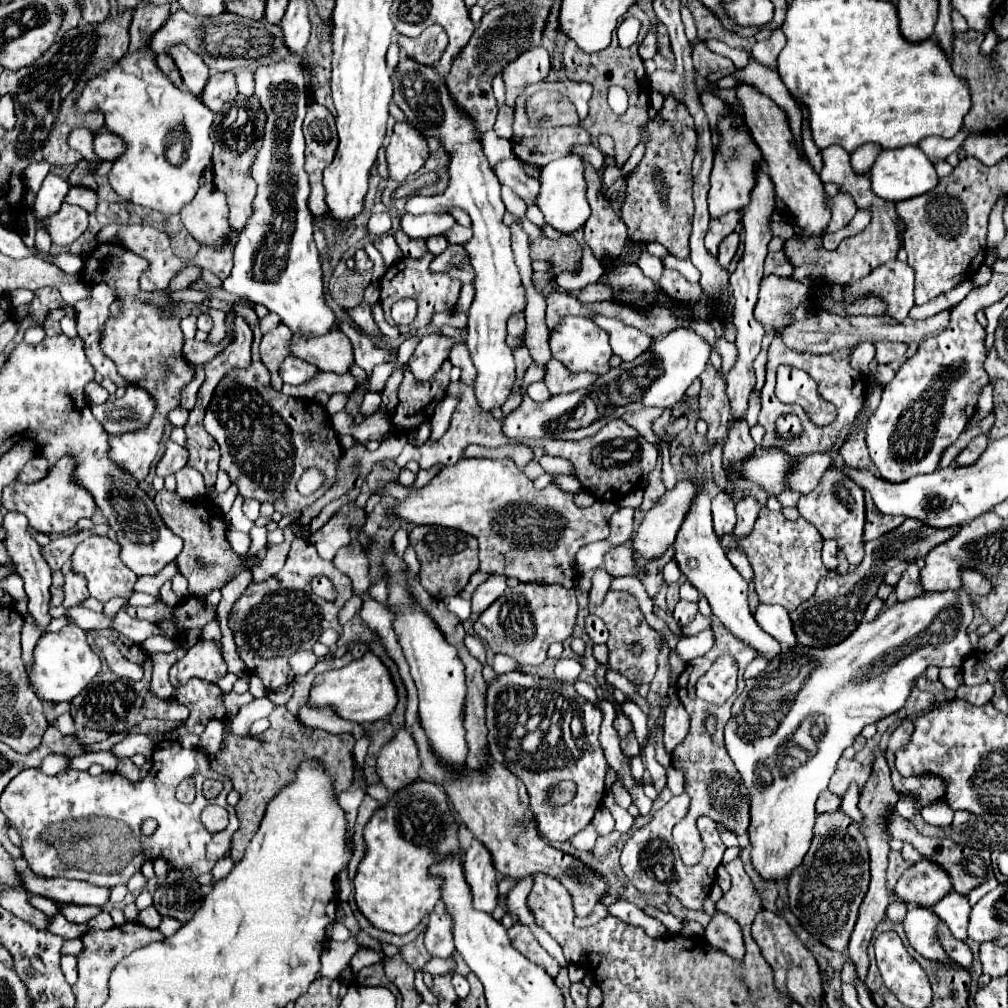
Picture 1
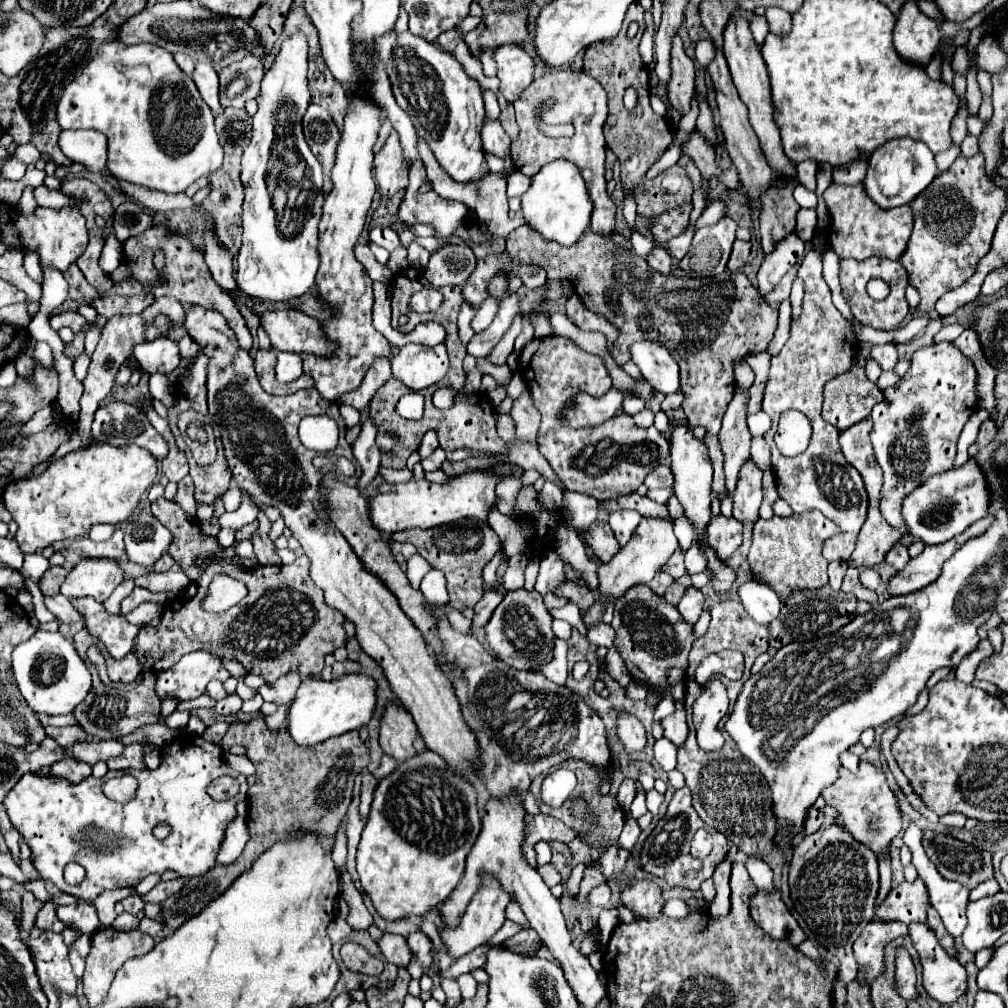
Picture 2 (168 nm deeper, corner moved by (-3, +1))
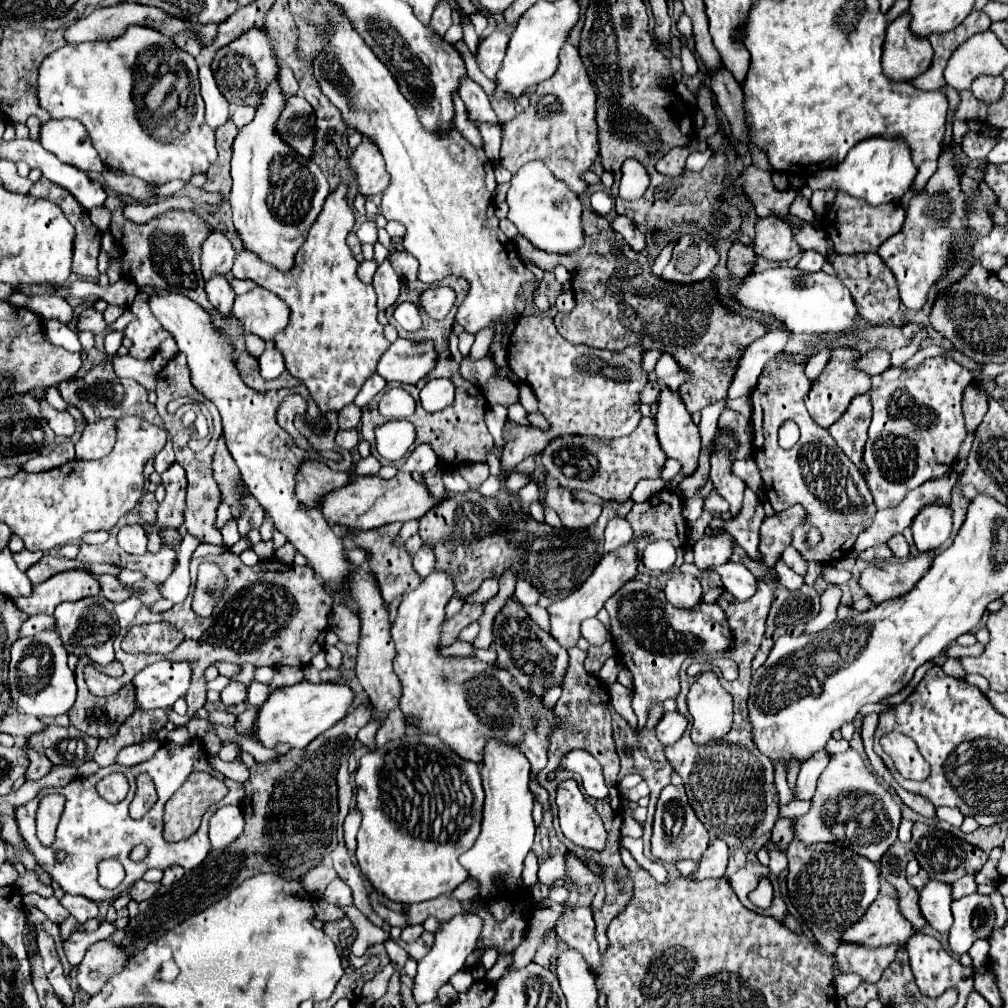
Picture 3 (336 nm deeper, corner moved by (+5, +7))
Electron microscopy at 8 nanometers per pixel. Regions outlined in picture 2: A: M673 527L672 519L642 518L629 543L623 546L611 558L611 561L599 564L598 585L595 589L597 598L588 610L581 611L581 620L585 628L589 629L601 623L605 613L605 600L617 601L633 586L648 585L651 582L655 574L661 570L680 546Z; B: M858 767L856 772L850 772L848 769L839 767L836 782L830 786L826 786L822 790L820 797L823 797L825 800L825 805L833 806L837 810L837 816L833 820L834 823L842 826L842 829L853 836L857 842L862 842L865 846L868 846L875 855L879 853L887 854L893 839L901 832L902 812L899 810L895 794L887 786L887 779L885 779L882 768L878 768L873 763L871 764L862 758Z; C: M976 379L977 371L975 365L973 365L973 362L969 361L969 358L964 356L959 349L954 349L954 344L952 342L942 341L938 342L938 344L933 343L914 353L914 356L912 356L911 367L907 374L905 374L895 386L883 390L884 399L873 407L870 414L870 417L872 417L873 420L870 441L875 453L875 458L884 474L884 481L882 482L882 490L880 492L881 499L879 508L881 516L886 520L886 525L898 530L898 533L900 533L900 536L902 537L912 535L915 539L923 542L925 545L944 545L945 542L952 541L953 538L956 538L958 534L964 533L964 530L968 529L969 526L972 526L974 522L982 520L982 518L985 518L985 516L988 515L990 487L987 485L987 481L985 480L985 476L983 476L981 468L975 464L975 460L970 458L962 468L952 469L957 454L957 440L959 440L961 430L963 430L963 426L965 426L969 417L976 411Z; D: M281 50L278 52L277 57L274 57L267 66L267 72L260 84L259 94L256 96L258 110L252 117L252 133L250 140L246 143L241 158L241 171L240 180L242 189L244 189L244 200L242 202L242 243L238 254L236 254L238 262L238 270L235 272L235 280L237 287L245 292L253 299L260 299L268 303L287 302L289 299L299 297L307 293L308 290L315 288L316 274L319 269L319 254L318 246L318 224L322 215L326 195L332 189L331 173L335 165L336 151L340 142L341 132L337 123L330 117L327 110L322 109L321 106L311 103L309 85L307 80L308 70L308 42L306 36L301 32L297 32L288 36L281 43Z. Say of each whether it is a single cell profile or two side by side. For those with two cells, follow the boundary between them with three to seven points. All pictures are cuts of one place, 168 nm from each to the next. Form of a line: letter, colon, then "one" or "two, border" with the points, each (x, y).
A: one
B: one
C: two, border (951, 469), (932, 476), (903, 501), (902, 512), (910, 534)
D: two, border (312, 103), (302, 115), (301, 131), (310, 151), (321, 165), (322, 189), (327, 193)

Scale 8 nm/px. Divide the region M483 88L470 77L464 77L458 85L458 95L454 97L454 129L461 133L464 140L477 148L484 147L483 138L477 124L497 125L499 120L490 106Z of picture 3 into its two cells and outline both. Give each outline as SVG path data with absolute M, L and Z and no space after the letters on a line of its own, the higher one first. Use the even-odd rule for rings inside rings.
M464 77L461 85L458 85L458 95L465 104L468 114L468 121L474 124L497 125L499 120L493 108L490 106L488 96L483 88L474 82L470 77Z
M459 95L454 97L454 129L461 133L464 140L467 140L469 144L477 148L484 147L483 138L479 132L479 129L476 127L476 124L468 121L467 110L465 109L465 104Z

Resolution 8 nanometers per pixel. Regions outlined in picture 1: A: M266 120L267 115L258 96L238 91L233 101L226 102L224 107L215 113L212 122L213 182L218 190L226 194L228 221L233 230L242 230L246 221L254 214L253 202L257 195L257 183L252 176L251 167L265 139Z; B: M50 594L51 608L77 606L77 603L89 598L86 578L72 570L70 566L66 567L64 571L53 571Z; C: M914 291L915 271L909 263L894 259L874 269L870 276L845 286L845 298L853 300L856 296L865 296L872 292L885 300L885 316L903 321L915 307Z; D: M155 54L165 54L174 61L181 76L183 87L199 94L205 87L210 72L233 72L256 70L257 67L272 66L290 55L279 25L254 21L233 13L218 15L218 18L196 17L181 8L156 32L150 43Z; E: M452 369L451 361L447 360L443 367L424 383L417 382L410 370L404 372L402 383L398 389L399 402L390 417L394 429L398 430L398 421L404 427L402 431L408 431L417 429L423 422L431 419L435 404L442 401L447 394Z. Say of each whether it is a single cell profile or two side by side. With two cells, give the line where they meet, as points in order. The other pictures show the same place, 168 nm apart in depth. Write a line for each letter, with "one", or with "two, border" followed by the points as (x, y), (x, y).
A: one
B: two, border (63, 571), (62, 588), (63, 605)
C: one
D: two, border (165, 53), (172, 44), (177, 42), (185, 43), (201, 56), (210, 71)
E: one

